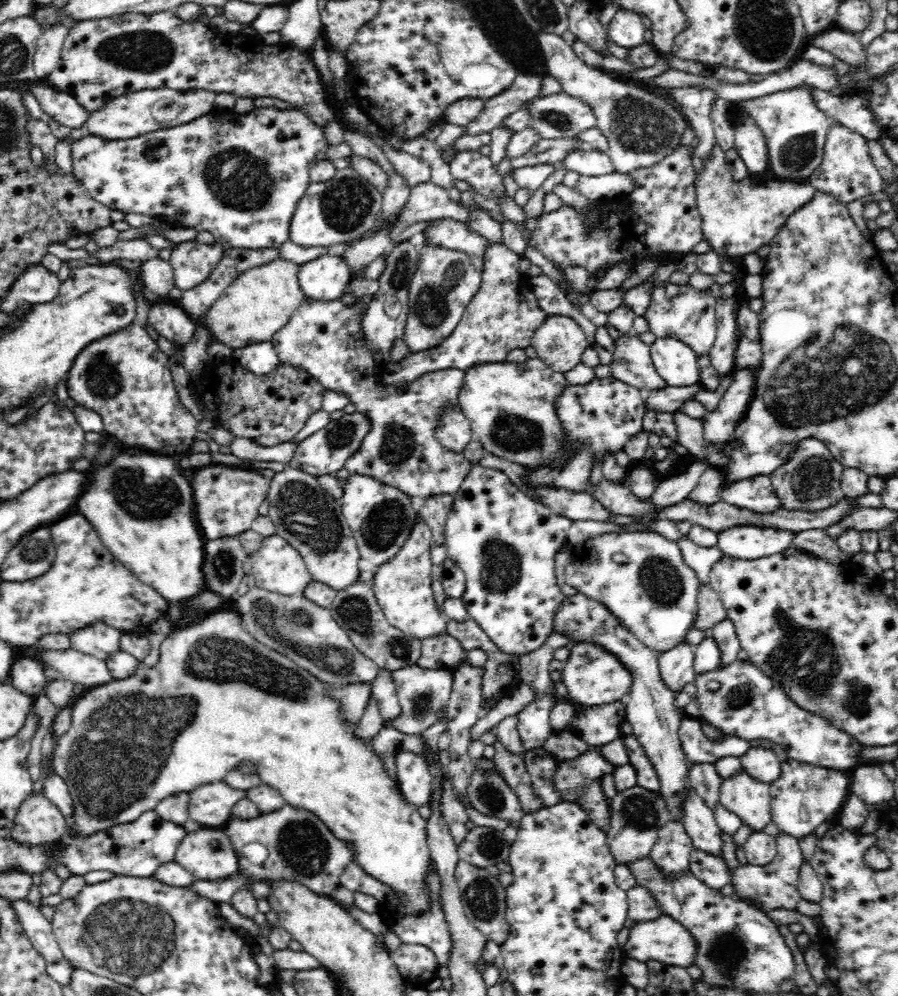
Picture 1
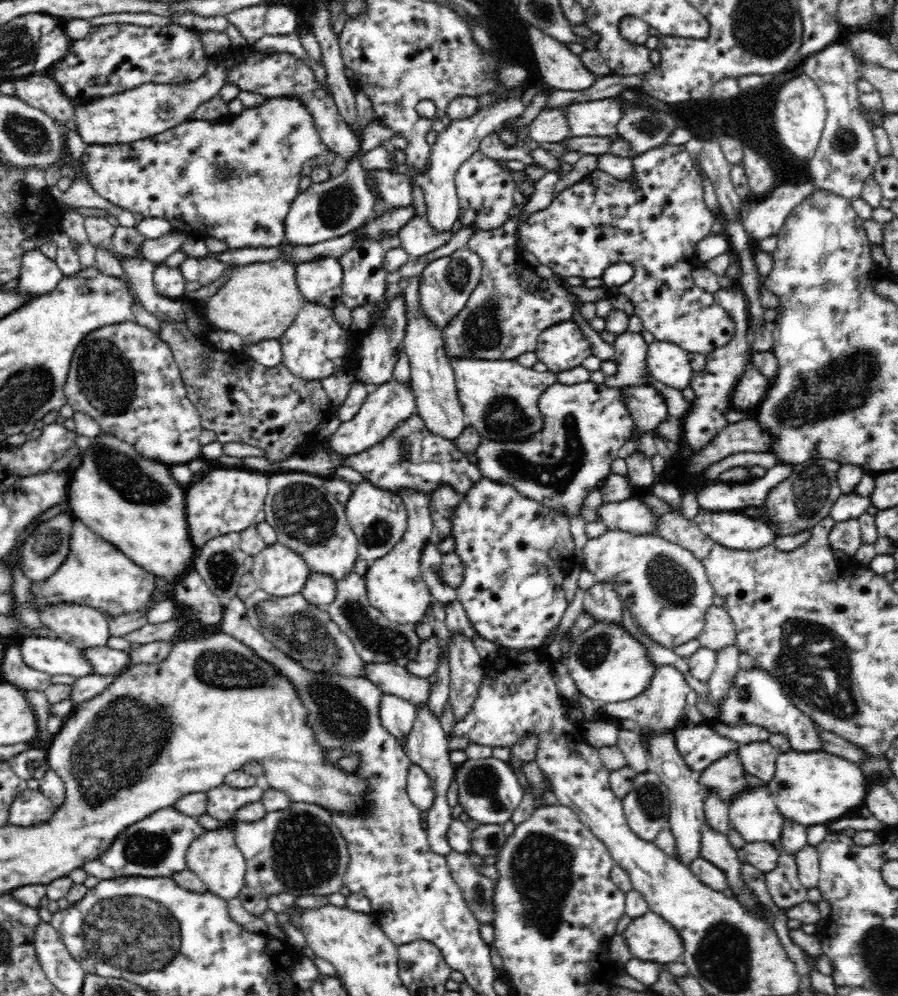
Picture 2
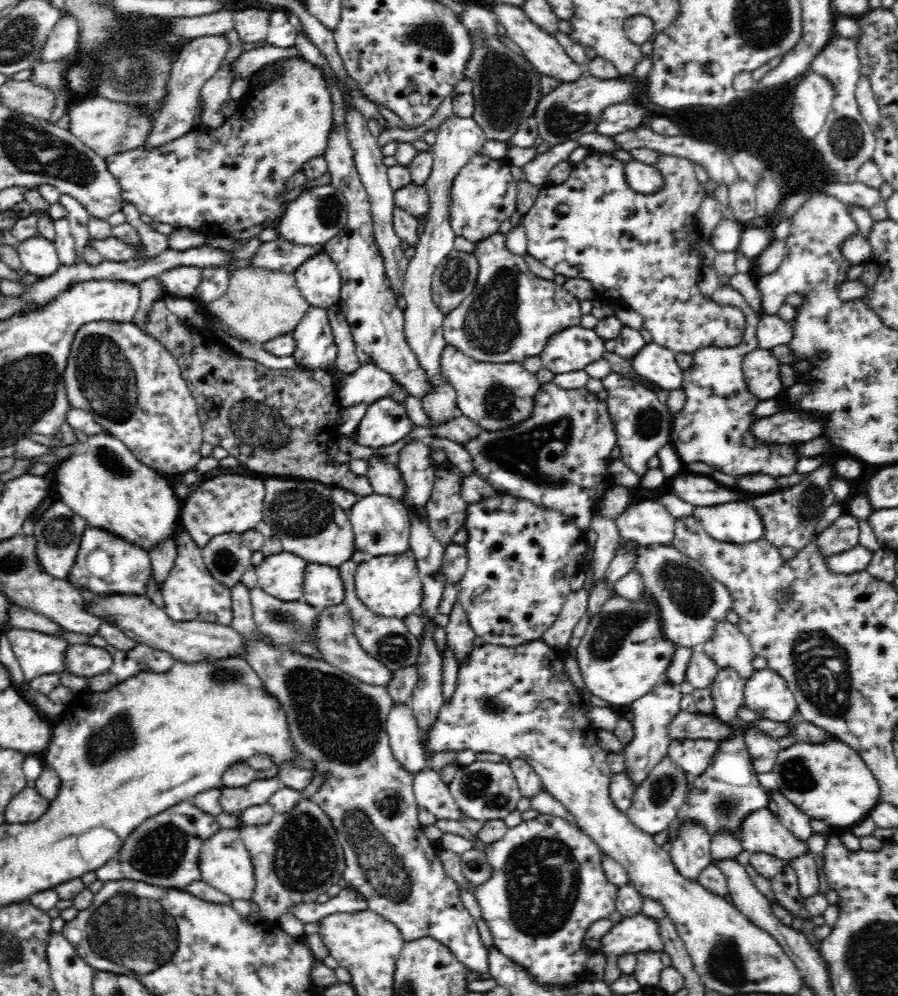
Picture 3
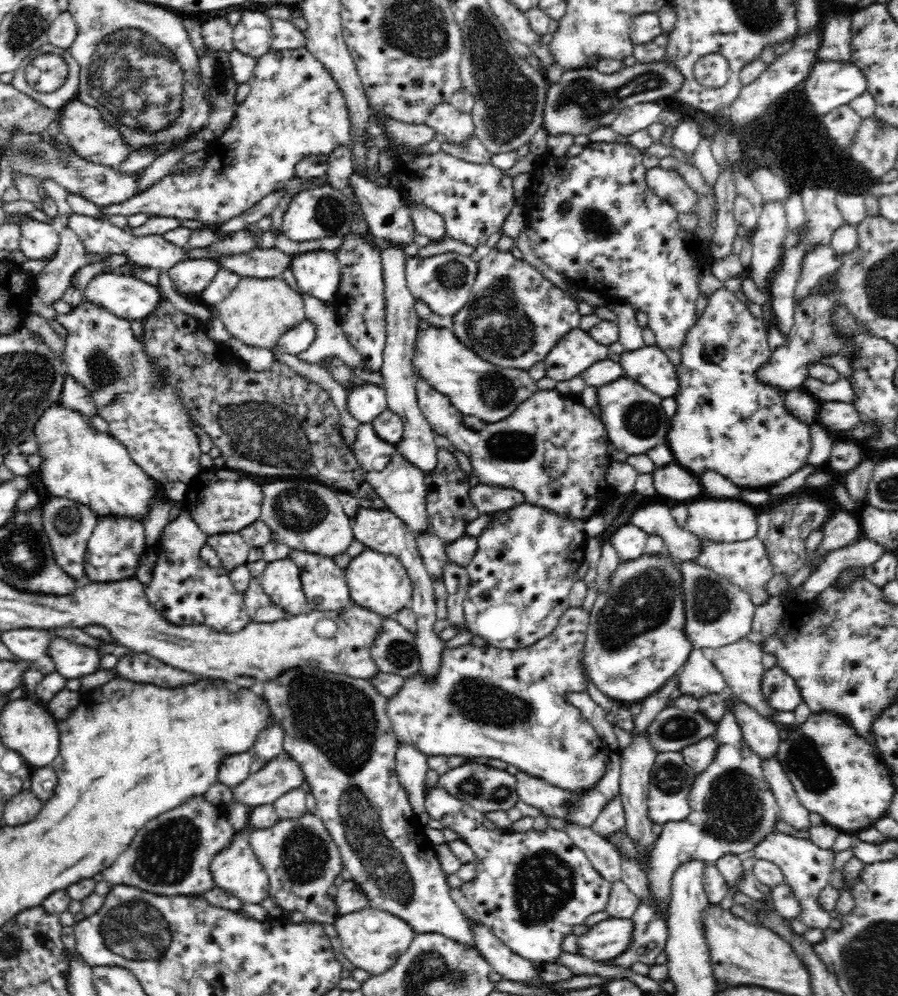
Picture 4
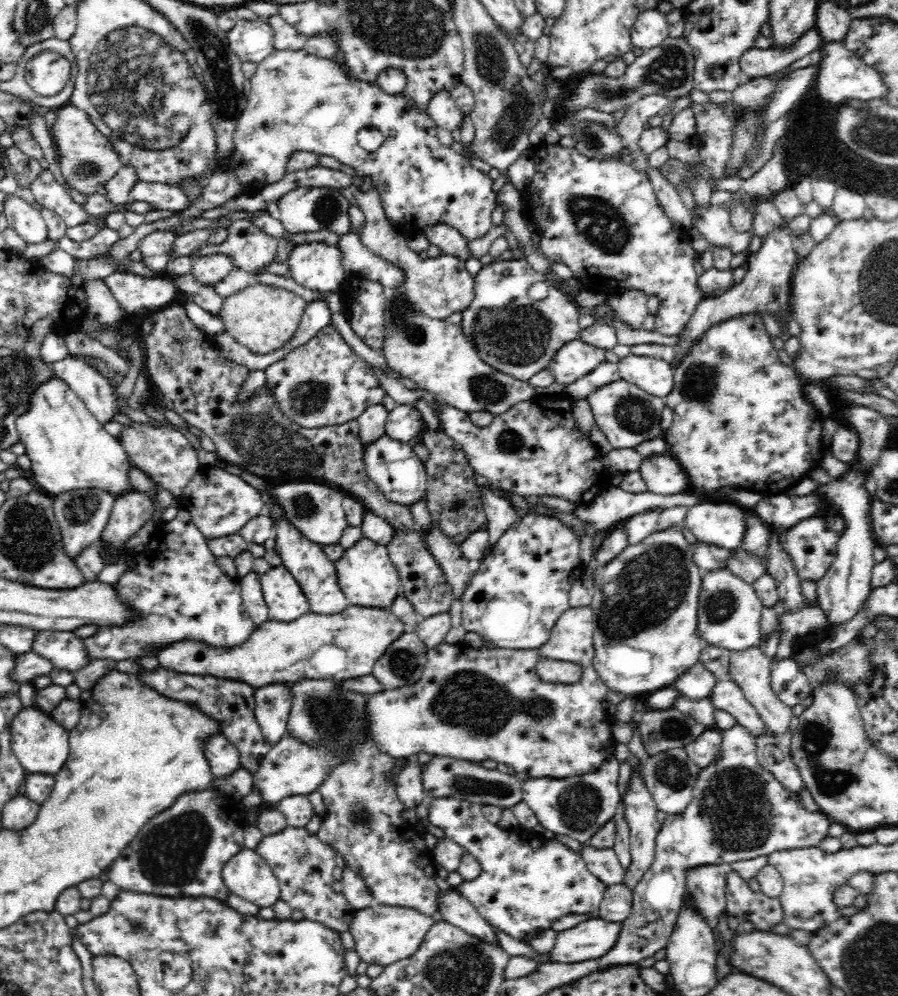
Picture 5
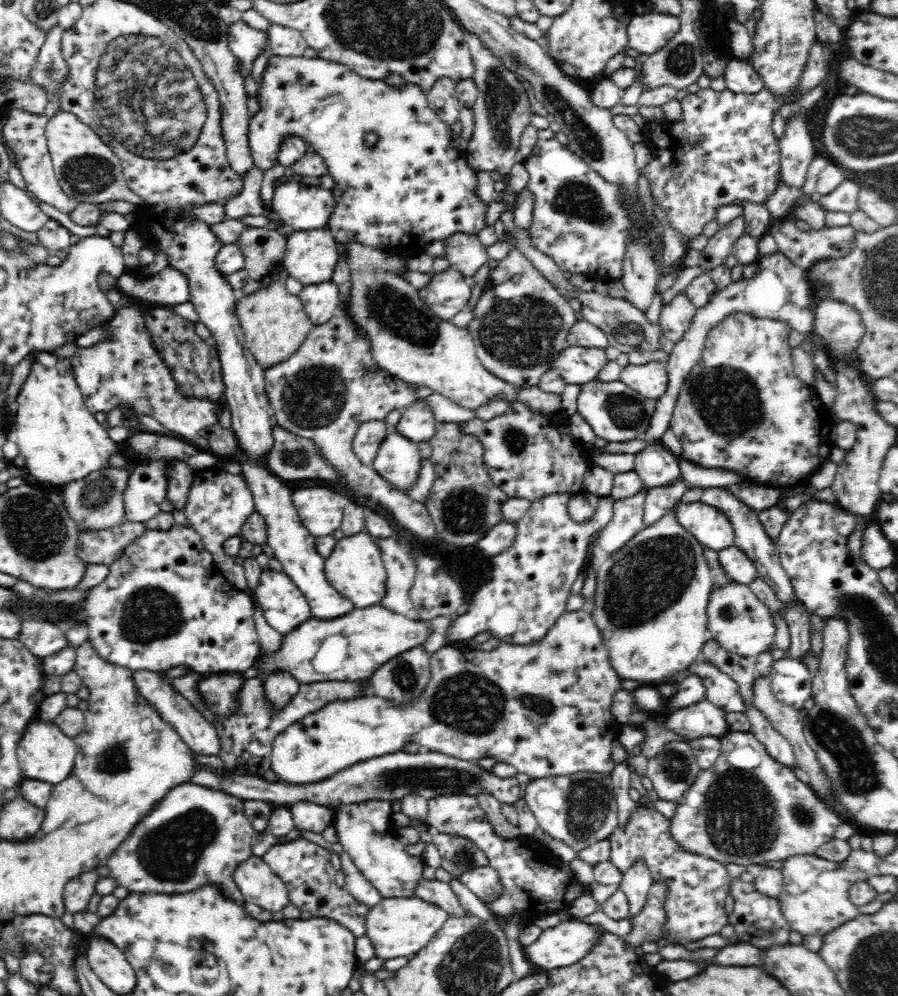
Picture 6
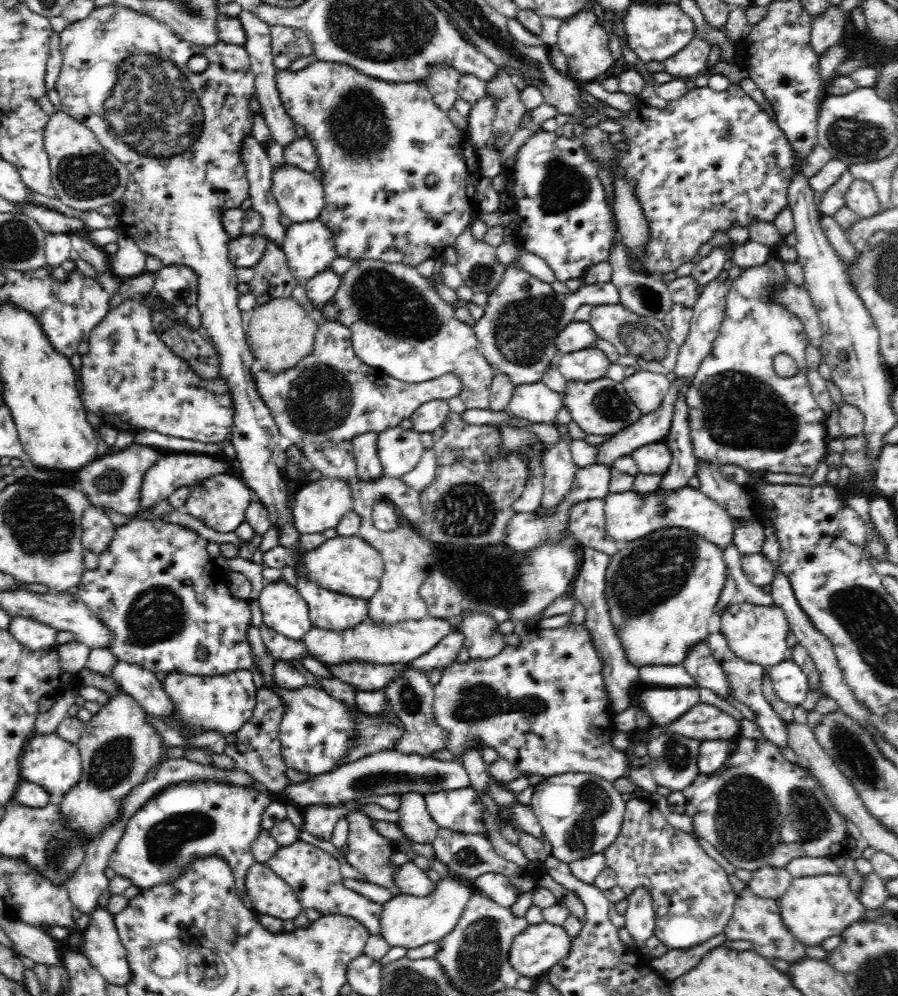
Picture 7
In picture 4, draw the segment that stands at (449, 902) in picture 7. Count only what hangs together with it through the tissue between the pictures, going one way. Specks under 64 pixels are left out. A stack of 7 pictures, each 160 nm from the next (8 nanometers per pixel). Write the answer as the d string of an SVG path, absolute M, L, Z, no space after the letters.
M370 906L343 914L335 922L337 937L342 942L342 953L346 958L356 966L356 969L362 969L369 972L371 976L376 976L392 968L402 954L410 947L412 939L417 935L412 927L402 920L399 916L378 910Z

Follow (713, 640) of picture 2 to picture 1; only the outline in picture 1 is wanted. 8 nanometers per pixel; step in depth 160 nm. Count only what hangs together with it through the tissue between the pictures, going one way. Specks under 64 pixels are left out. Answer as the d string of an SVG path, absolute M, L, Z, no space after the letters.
M702 584L699 588L697 603L699 610L695 627L700 631L712 631L716 624L728 620L728 614L722 601L720 601L720 597L712 587Z

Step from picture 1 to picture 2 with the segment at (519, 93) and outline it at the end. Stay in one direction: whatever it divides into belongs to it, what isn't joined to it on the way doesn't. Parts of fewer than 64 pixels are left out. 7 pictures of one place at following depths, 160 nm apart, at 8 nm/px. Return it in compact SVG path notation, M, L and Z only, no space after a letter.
M512 91L500 99L491 107L478 109L474 116L470 118L460 118L460 120L451 120L437 135L437 140L431 146L431 155L429 166L426 172L414 175L414 184L418 185L424 193L425 205L427 206L426 219L430 227L438 233L452 231L454 222L459 217L459 196L455 185L456 171L470 158L475 152L479 151L481 141L491 133L498 133L502 124L506 120L516 118L524 112L526 104L521 101L518 91Z

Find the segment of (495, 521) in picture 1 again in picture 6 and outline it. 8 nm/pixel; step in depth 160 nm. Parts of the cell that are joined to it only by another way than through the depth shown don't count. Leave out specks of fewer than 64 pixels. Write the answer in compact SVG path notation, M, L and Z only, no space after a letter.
M556 492L532 502L526 514L517 521L515 541L506 552L495 557L492 578L472 596L468 612L454 616L446 630L446 644L466 642L480 632L490 632L503 643L530 644L542 640L556 620L566 613L566 603L574 580L588 560L588 546L594 534L613 519L614 499L601 498L594 520L582 524L570 518L568 501L571 492Z

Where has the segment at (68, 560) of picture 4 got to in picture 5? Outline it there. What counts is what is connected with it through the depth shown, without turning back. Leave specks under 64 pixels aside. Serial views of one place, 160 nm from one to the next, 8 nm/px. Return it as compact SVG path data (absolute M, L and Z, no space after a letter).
M76 488L53 496L56 520L61 528L65 551L74 559L87 545L101 538L110 520L111 510L117 499L111 492L101 488Z

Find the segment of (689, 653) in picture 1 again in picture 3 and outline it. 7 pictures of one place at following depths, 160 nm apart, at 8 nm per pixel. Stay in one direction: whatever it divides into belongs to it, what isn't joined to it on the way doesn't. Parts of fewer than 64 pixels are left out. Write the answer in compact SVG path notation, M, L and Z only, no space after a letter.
M664 683L658 688L652 688L643 697L632 701L623 710L627 710L634 714L633 720L633 738L624 745L622 755L624 755L624 773L630 777L632 789L636 790L641 786L642 782L648 778L648 773L668 754L670 746L671 734L666 730L666 724L674 718L676 712L680 712L680 700L682 692L676 685Z

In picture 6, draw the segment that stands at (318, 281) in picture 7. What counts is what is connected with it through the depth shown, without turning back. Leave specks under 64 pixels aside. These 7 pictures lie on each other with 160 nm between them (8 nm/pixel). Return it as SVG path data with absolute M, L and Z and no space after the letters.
M332 280L308 284L298 292L305 313L315 326L328 322L339 313L339 286Z

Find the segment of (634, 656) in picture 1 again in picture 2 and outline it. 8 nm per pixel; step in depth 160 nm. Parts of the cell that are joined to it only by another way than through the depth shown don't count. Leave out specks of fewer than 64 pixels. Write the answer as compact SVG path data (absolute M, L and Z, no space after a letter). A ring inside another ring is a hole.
M611 581L597 582L583 600L583 611L596 617L596 622L622 622L623 602ZM673 733L654 735L649 740L649 751L646 754L652 770L658 774L669 792L669 829L676 842L677 860L685 866L690 866L694 860L702 858L702 828L707 825L705 790L699 783L701 772L693 771L684 762L676 749Z

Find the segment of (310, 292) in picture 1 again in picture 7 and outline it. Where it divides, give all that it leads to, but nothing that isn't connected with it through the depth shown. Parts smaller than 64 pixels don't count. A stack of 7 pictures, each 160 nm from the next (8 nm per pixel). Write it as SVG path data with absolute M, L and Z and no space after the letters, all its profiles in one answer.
M320 218L287 226L282 249L293 274L302 282L330 267L336 258L332 231Z

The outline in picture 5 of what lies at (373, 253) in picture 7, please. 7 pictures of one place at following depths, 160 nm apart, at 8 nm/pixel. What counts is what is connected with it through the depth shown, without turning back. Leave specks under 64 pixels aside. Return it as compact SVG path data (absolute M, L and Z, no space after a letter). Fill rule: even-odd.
M304 49L299 51L283 51L276 50L272 51L270 56L267 56L262 62L257 64L256 72L251 76L251 90L247 103L245 104L244 110L240 113L239 119L237 120L236 132L234 132L234 152L232 153L228 166L223 165L223 169L232 170L239 176L241 185L244 188L244 192L253 192L261 187L266 187L267 184L278 182L282 180L282 177L286 172L286 162L292 152L306 151L315 154L324 154L324 156L330 156L330 158L336 158L338 162L350 166L354 169L356 176L362 180L369 177L371 180L371 187L374 191L378 191L380 195L380 203L382 203L382 209L384 209L384 215L388 222L392 224L394 230L398 230L408 240L414 238L416 234L423 232L423 228L434 226L435 224L446 224L452 226L458 232L462 233L468 240L474 240L480 236L484 236L490 228L493 227L492 212L494 212L494 204L496 204L495 198L497 192L494 192L494 184L490 179L489 175L480 172L477 168L472 166L470 160L466 159L456 151L453 151L449 146L444 146L438 139L438 126L432 117L427 113L426 108L418 108L415 102L409 98L408 93L402 93L400 95L390 95L384 92L374 81L360 80L352 75L344 65L340 65L338 61L330 58L324 58L308 54ZM364 126L374 126L378 128L380 132L386 137L381 151L375 153L367 153L366 150L362 149L357 142L357 134L360 128Z

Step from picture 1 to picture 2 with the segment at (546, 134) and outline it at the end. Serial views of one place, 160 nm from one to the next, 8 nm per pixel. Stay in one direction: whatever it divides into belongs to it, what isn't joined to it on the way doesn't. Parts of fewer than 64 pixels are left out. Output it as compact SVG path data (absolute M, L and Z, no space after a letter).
M616 97L567 105L567 121L573 137L614 136L623 119L623 101Z

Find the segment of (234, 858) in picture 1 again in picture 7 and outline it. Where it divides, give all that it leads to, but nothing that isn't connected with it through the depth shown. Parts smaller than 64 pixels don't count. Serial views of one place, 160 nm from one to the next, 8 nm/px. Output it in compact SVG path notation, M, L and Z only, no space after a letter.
M257 861L248 869L246 880L248 898L254 910L284 920L294 920L305 909L293 889L266 864Z

